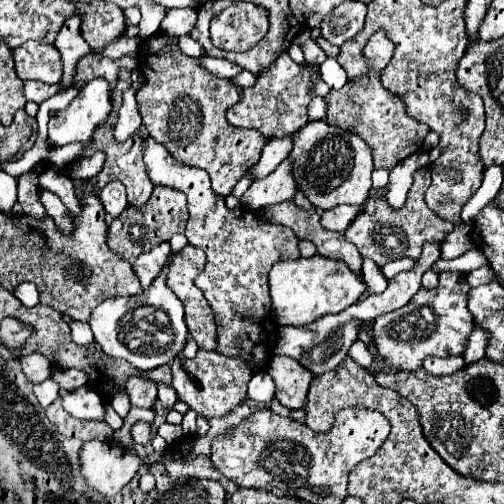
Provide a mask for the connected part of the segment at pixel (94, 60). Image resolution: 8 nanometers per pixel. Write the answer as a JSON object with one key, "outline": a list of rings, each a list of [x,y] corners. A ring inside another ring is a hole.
{"outline":[[[86,54],[84,58],[80,58],[76,73],[71,85],[78,82],[82,88],[86,82],[94,80],[94,78],[106,78],[110,82],[110,92],[114,90],[116,82],[118,82],[118,72],[126,68],[126,70],[136,70],[138,62],[134,56],[124,56],[118,60],[110,60],[110,58],[100,58],[96,54]]]}

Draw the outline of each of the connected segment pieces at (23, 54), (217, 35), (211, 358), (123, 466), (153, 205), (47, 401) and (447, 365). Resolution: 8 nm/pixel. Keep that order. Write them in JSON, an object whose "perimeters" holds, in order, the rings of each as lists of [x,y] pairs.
{"perimeters":[[[[26,42],[14,50],[16,74],[20,80],[56,84],[62,78],[62,58],[52,44]]],[[[236,2],[210,24],[210,40],[220,50],[246,52],[268,32],[268,12],[256,4]]],[[[198,348],[194,358],[186,358],[178,354],[172,362],[172,386],[182,402],[186,402],[194,412],[204,418],[224,416],[234,406],[238,406],[246,398],[248,382],[250,382],[250,368],[240,358],[228,358],[204,348]]],[[[84,442],[80,450],[82,476],[104,496],[118,494],[144,466],[144,460],[114,442]]],[[[154,186],[154,192],[150,196],[150,200],[140,206],[128,206],[108,228],[108,246],[122,256],[124,260],[134,260],[136,256],[140,256],[142,252],[148,252],[152,248],[156,248],[162,242],[168,242],[172,238],[172,234],[184,234],[188,222],[188,208],[186,208],[186,198],[182,192],[178,190],[170,190],[166,186]]],[[[52,378],[34,384],[34,394],[36,394],[38,402],[40,402],[44,408],[48,408],[48,406],[58,398],[58,390],[60,390],[60,386],[58,386],[54,380],[52,380],[52,382],[50,382],[50,380],[52,380]]],[[[454,356],[454,358],[426,358],[424,360],[424,368],[428,374],[432,376],[446,376],[446,374],[454,374],[456,370],[464,368],[466,362],[462,356]]]]}

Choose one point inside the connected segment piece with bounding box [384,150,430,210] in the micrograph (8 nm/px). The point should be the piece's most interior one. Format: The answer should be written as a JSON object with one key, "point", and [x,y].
{"point":[400,179]}

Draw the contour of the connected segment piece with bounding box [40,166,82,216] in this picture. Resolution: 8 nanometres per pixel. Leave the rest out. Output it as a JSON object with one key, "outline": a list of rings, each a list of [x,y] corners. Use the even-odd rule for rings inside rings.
{"outline":[[[50,166],[48,170],[42,172],[40,176],[40,186],[44,190],[50,190],[54,192],[56,196],[60,196],[60,200],[64,202],[64,206],[74,214],[78,216],[82,210],[80,210],[80,202],[74,198],[74,190],[72,190],[72,180],[66,176],[66,172]]]}

